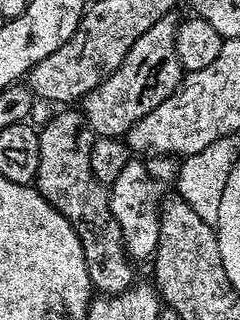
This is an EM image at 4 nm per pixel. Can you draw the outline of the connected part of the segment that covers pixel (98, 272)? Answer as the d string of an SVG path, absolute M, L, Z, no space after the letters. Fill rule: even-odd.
M83 110L61 111L64 111L61 115L54 116L44 128L39 128L40 164L34 186L51 207L58 209L58 213L62 213L66 221L70 221L74 233L78 233L93 292L128 291L134 286L134 263L128 258L124 248L122 229L118 229L118 221L114 221L108 196L109 188L96 179L91 169L94 132L88 126Z

